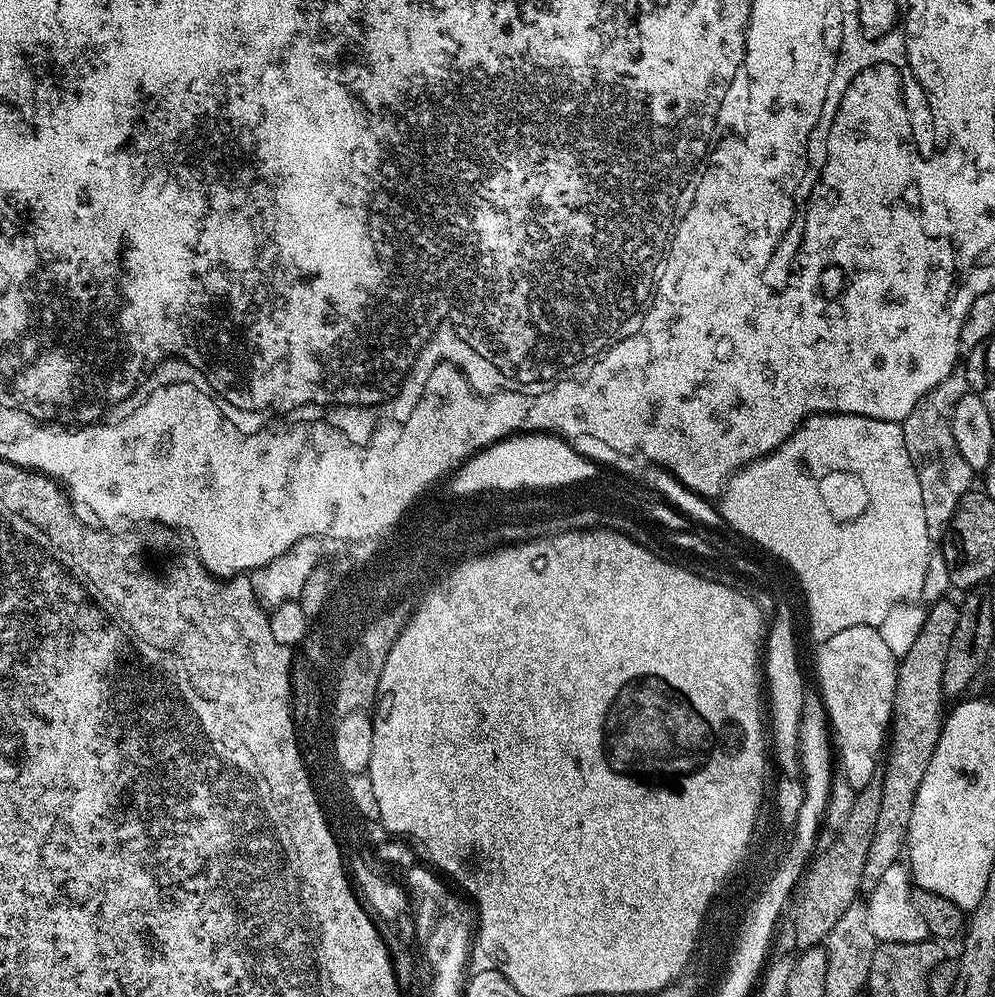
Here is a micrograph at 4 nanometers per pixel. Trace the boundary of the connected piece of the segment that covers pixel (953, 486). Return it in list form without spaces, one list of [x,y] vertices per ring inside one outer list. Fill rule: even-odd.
[[[957,370],[947,376],[930,394],[926,394],[910,410],[910,414],[902,422],[906,450],[910,454],[910,462],[914,462],[914,470],[918,474],[918,486],[922,486],[922,510],[926,513],[926,530],[934,542],[940,542],[943,536],[949,535],[952,519],[958,510],[958,502],[973,487],[974,473],[972,468],[958,454],[958,445],[954,443],[952,415],[958,398],[969,391],[963,371]]]

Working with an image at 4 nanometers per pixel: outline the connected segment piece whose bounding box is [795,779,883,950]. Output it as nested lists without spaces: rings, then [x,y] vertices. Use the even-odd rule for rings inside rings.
[[[879,779],[871,780],[857,791],[854,806],[846,824],[835,835],[832,845],[824,853],[817,855],[814,864],[820,867],[820,905],[800,904],[796,908],[796,944],[803,950],[813,946],[823,945],[828,939],[830,930],[834,930],[838,918],[846,911],[853,900],[861,895],[860,883],[862,870],[866,870],[866,856],[870,854],[870,842],[874,839],[874,828],[878,826],[878,812],[882,807],[882,784]],[[817,912],[816,920],[812,915]]]

